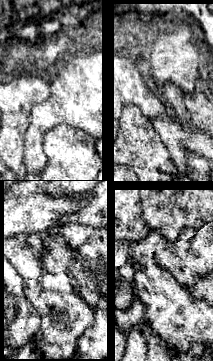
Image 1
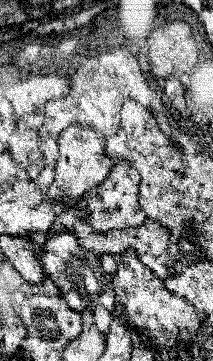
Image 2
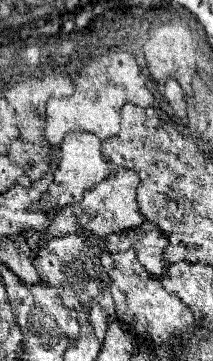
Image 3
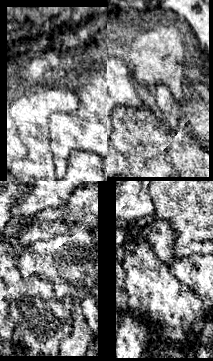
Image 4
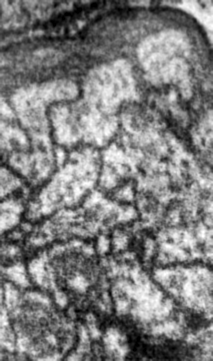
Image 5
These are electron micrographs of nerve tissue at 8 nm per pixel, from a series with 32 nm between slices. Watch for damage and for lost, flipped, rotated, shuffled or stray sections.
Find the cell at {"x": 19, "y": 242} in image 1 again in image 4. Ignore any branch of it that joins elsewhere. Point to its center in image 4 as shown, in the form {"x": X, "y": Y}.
{"x": 0, "y": 254}

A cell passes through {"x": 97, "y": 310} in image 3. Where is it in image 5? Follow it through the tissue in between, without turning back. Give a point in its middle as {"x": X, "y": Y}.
{"x": 92, "y": 321}

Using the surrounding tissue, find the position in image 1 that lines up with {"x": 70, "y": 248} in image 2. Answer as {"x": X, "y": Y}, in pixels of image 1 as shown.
{"x": 65, "y": 250}

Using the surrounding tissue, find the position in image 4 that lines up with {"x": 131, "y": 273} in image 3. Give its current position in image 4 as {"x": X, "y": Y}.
{"x": 145, "y": 264}

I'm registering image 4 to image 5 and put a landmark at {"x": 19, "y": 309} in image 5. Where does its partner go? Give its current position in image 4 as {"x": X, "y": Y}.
{"x": 15, "y": 298}

